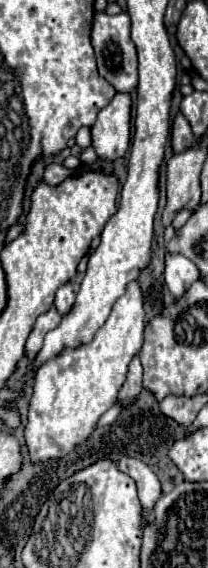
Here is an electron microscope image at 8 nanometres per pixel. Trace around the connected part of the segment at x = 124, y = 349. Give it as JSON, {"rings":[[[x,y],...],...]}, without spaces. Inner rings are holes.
{"rings":[[[131,281],[91,343],[75,349],[67,347],[41,365],[29,405],[29,423],[25,427],[27,449],[35,463],[67,455],[93,433],[99,417],[115,405],[133,355],[141,351],[143,327],[145,311],[141,287],[139,281]]]}

